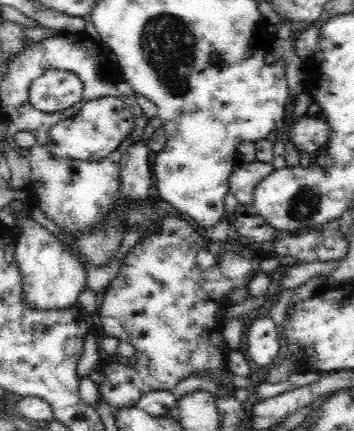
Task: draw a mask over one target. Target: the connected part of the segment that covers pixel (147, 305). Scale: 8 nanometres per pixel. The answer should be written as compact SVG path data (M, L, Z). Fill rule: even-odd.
M162 218L150 234L140 239L140 244L130 252L130 256L122 260L120 273L107 286L106 294L101 294L102 303L98 314L105 334L130 342L138 356L138 364L132 362L132 367L111 363L102 370L107 379L98 386L99 396L104 397L113 409L130 408L141 396L152 390L170 391L182 378L192 376L192 372L202 372L204 368L216 372L224 368L230 351L226 350L220 336L222 326L212 318L212 314L216 308L224 306L220 300L224 300L230 288L246 282L254 262L248 262L247 258L233 253L234 268L232 262L222 262L220 266L202 272L196 268L194 256L204 248L204 243L204 235L187 218ZM198 302L204 302L204 310L194 310Z

